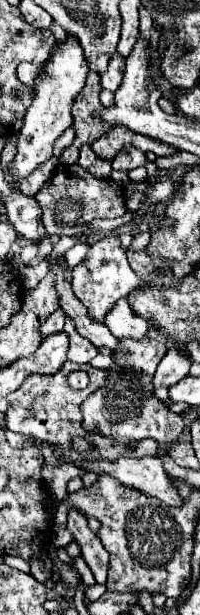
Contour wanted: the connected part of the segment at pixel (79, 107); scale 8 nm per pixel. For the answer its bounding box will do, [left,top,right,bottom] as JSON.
[61,71,113,164]

